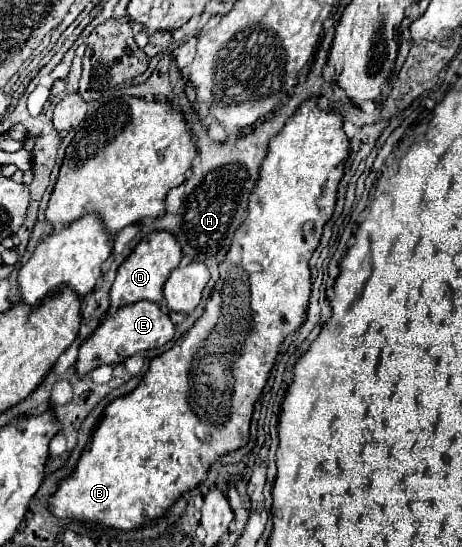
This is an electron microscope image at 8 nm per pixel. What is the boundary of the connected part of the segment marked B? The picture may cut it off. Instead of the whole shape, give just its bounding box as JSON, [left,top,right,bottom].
[49,99,349,531]

